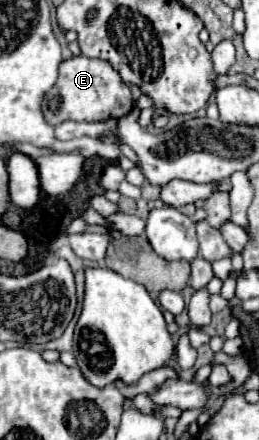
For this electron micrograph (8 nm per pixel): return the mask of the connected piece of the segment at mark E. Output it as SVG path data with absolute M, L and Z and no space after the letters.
M85 55L71 57L59 65L59 79L53 89L43 97L41 113L49 125L59 125L65 119L73 121L101 121L119 119L135 107L131 89L121 81L119 73L103 59L91 59Z

